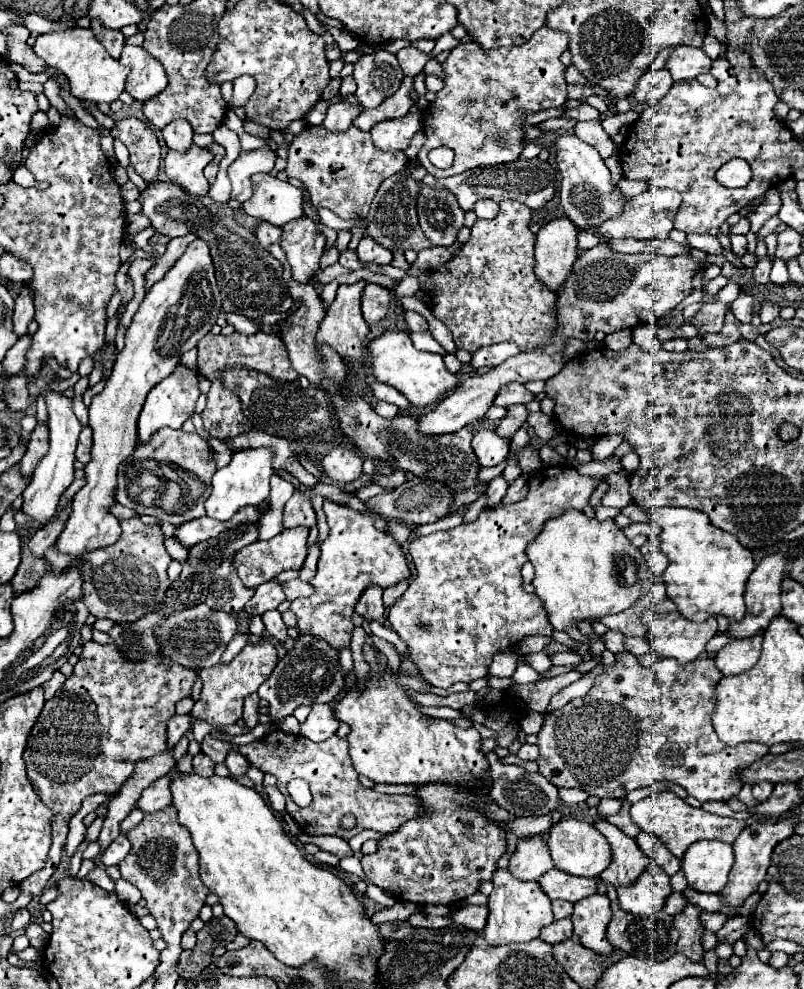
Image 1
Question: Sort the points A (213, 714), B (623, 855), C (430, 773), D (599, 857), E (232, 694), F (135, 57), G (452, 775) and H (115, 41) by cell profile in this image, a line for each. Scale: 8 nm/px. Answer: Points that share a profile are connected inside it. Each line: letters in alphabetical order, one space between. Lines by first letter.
A E
B
C G
D
F
H

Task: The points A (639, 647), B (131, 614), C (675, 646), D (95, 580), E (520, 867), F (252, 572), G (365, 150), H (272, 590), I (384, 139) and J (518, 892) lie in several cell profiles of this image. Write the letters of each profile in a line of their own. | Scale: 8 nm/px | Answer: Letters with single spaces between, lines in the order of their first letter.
A
B D
C
E
F
G
H
I
J

